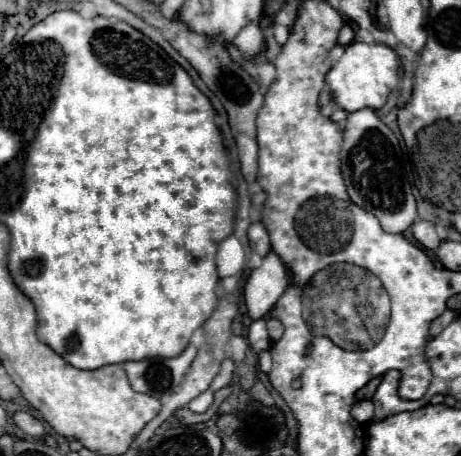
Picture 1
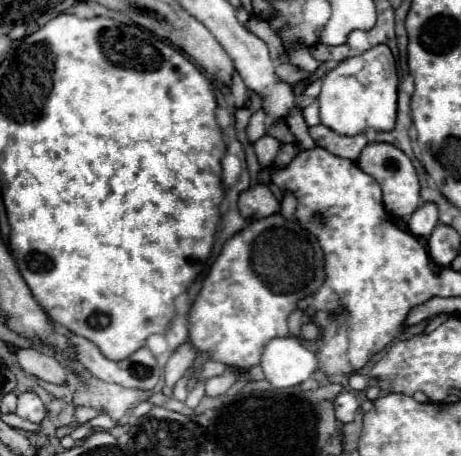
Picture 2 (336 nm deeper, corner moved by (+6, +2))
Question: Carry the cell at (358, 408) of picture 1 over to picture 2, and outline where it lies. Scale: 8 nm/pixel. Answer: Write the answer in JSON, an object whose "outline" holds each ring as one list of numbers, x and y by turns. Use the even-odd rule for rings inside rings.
{"outline":[[341,391,337,399,333,401,335,405,335,417,339,423,351,423,357,409,359,409,359,399,351,391]]}

